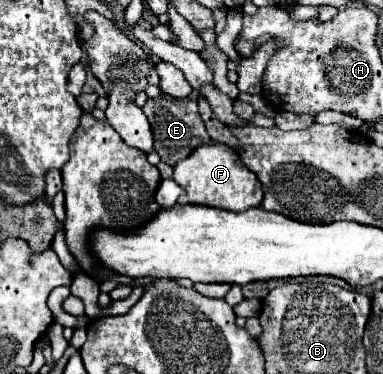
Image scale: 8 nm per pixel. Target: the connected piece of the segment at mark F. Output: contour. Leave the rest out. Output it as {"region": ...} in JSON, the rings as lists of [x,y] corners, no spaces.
{"region":[[[218,141],[196,147],[184,161],[178,161],[178,165],[174,165],[174,181],[184,189],[184,195],[178,197],[178,203],[208,205],[238,213],[258,207],[264,197],[258,177],[240,161],[234,149]]]}

